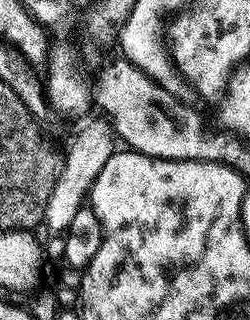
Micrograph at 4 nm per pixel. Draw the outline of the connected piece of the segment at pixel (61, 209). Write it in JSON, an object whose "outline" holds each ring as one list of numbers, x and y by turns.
{"outline":[[101,118,96,122,90,122,82,127,76,138,71,142,68,154,65,153,63,168,56,186,49,195,48,206,45,207,45,227,49,227,58,234,65,233,70,227,72,219,75,218,80,208,83,207,85,198,89,193,95,178,99,176,100,170,104,168,108,158,116,151,116,135,111,121]]}

